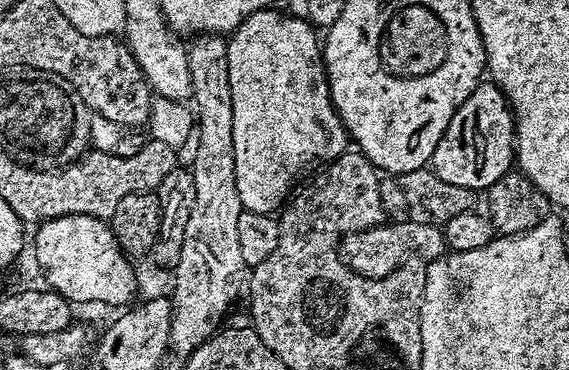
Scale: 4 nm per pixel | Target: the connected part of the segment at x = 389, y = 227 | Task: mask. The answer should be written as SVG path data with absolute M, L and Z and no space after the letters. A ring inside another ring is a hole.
M385 222L377 225L377 231L359 229L357 232L345 233L340 240L338 250L341 259L352 269L366 277L377 277L379 274L390 273L407 259L409 252L425 254L428 260L439 259L447 251L443 229L430 223ZM383 234L392 234L392 241L384 242Z

